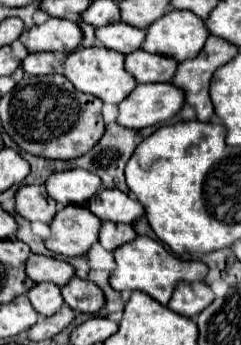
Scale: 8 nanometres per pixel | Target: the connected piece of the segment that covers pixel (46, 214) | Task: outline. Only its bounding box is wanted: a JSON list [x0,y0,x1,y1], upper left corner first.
[16,185,56,223]

